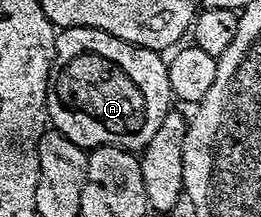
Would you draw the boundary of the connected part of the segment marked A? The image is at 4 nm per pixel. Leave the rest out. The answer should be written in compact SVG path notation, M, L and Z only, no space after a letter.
M90 27L61 29L56 35L52 70L48 76L48 115L51 128L78 148L91 151L103 145L143 151L154 139L162 119L170 111L174 94L168 78L168 62L157 50L138 47Z

